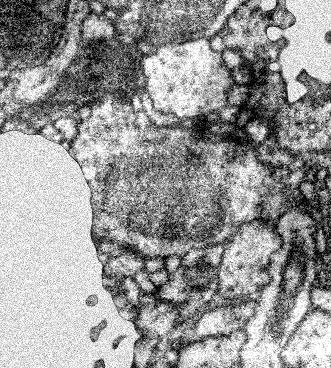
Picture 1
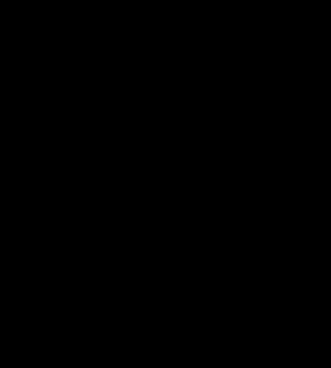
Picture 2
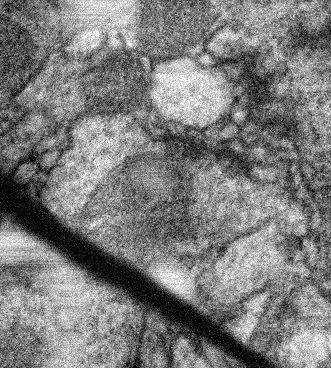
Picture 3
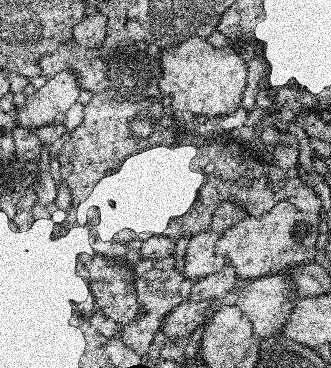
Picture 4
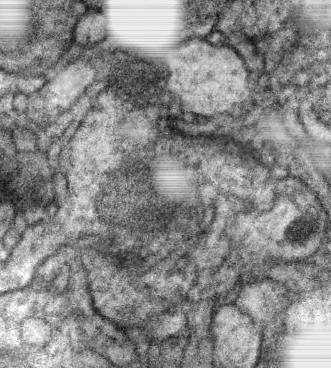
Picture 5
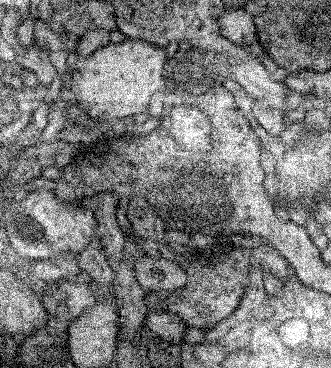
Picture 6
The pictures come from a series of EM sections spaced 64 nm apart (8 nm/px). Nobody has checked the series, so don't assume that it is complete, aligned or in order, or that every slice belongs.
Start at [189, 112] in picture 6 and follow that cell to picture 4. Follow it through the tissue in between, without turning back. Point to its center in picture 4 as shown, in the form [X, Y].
[143, 127]

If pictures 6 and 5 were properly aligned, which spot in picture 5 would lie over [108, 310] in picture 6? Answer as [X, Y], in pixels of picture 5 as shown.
[222, 310]

